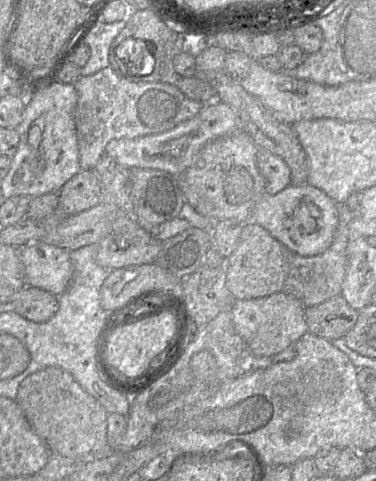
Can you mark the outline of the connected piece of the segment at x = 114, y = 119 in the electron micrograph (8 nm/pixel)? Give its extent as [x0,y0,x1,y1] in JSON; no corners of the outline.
[74,66,206,170]

